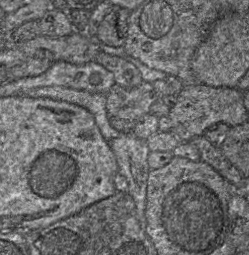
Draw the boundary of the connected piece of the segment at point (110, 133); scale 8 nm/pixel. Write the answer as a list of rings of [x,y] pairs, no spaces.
[[[45,86],[30,89],[23,95],[32,98],[50,98],[77,104],[87,109],[95,118],[102,136],[109,142],[121,136],[121,132],[113,128],[107,118],[107,94],[91,93],[62,86]]]

